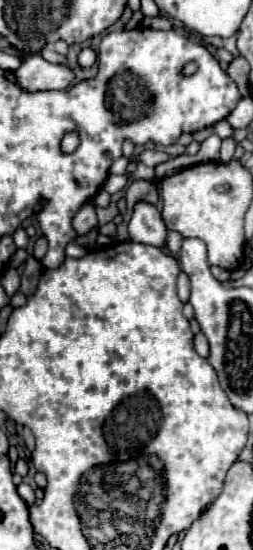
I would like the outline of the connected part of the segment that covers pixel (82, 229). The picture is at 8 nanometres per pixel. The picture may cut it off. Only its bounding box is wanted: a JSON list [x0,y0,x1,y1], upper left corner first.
[73,204,97,234]

